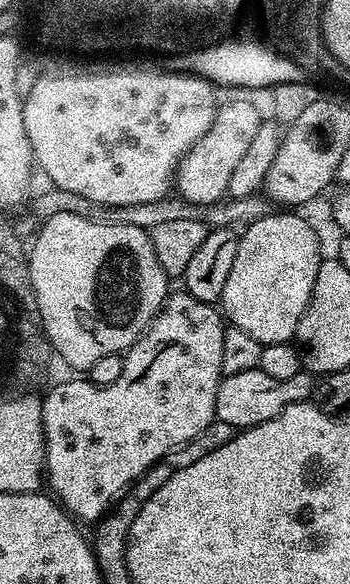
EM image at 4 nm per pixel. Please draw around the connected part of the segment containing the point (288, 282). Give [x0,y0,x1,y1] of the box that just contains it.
[219,210,323,346]

